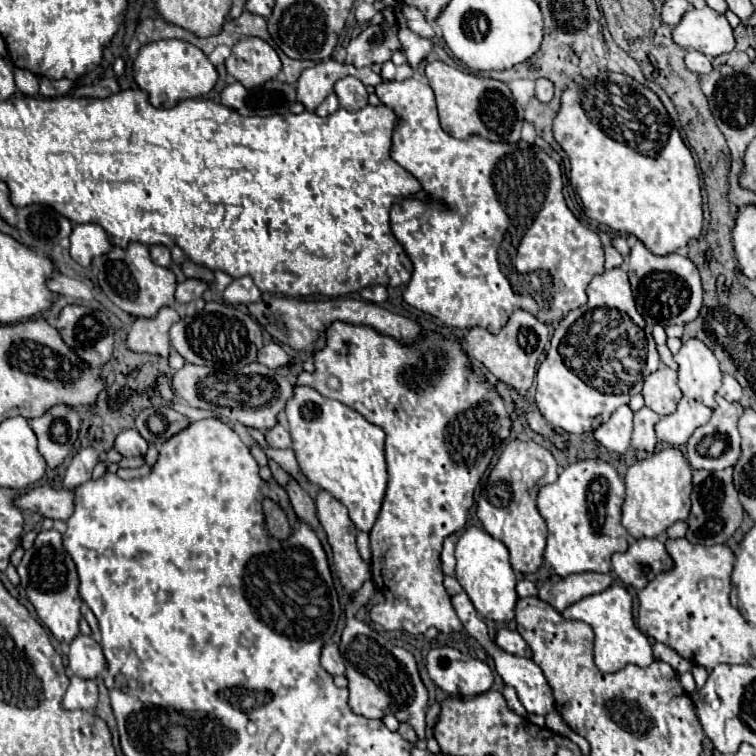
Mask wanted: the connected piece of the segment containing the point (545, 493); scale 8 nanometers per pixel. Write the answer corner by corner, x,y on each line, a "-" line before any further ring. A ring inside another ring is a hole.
579,459
563,469
559,479
539,489
537,509
549,527
545,561
561,577
571,573
609,573
611,555
627,549
627,529
621,525
625,485
617,471
601,459

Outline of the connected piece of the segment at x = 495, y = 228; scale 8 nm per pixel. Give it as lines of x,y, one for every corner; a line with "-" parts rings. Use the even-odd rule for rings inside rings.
415,77
411,79
405,79
401,83
397,81
383,81
375,87
375,93
377,97
381,99
383,105
391,107
403,121
399,123
399,127
395,129
395,135
393,135
393,151
391,151
391,157
403,167
407,169
411,175
415,175
419,179
419,183
423,185
423,189
431,195
431,201
427,203
421,203
421,201
413,201
413,199
405,199
403,203
399,205
393,205
391,209
391,229
393,229
393,235
399,239
399,243
403,245
403,249
407,251
409,259
413,261
413,277
411,281
407,283
407,289
403,293
403,299
413,305
415,309
423,311
423,313
429,313
433,317
437,317
439,321
443,321
445,325
449,327
459,327
459,329
471,329
471,327
485,327
489,329
491,333
497,333
507,317
511,315
513,309
521,307
521,309
527,309
529,313
533,313
539,321
547,323
547,325
555,325
559,323
569,311
581,307
587,303
587,285
589,281
597,275
597,273
603,273
603,247
601,247
601,241
597,237
595,231
587,229
581,221
575,219
575,215
567,209
565,205
565,199
563,199
563,181
561,181
561,171
559,171
559,165
543,151
539,149
537,145
527,145
523,141
519,141
517,145
499,145
499,143
493,143
493,141
487,141
479,135
475,137
469,137
465,141
459,141
451,135
447,135
441,125
439,125
439,117
437,117
437,107
435,107
435,99
433,99
433,91
427,83
421,83
417,81
-
437,199
443,199
445,205
439,205

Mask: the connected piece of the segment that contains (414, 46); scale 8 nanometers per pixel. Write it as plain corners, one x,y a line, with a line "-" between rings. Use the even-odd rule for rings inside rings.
405,25
399,29
399,41
405,49
408,63
411,67
416,67
425,55
425,39
423,37
415,37
415,33
411,33
411,29
407,29

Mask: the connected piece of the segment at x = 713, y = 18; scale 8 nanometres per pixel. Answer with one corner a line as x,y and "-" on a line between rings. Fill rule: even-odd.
711,7
689,9
683,21
673,29
673,41
683,49
695,49
713,57
729,53
735,47
729,21

